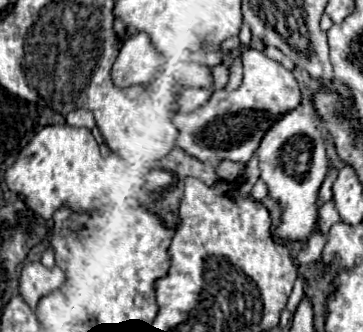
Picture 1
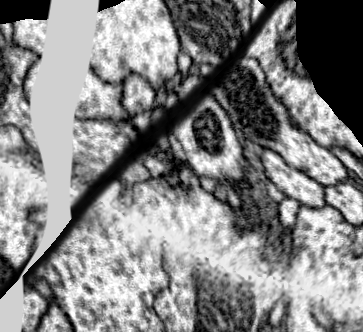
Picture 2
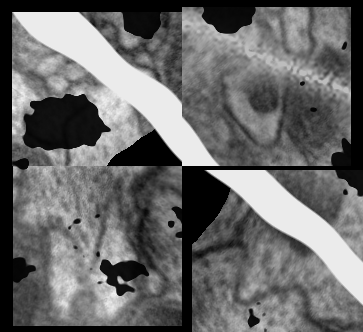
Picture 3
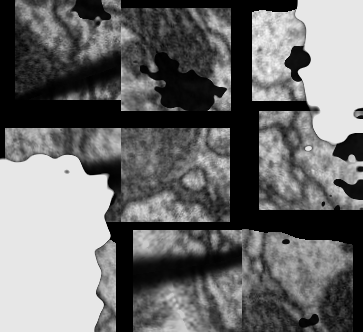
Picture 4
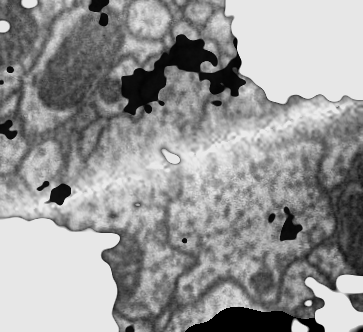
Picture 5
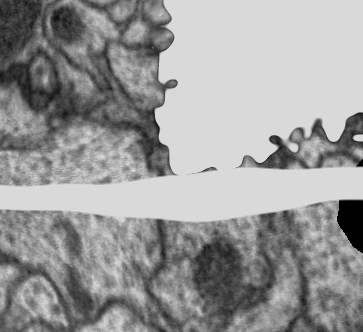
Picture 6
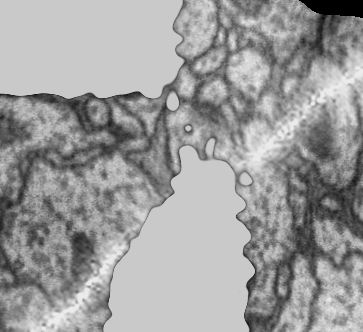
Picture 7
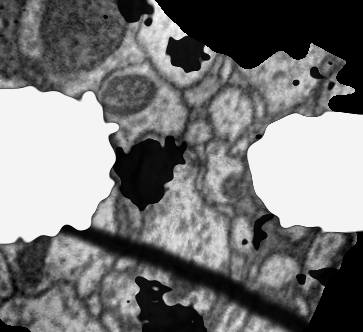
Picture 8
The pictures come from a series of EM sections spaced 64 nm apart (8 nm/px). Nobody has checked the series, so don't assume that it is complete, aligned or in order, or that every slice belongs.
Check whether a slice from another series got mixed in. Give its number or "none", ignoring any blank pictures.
none

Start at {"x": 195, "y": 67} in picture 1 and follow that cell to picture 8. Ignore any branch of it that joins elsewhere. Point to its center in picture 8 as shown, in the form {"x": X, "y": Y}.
{"x": 199, "y": 132}

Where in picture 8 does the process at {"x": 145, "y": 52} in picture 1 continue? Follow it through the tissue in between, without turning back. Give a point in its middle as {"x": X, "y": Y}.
{"x": 134, "y": 102}

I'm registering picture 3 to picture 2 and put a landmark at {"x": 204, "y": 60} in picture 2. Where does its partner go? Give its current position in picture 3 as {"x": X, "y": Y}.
{"x": 158, "y": 41}

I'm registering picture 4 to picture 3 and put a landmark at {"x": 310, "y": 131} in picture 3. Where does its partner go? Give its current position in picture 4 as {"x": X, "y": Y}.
{"x": 262, "y": 323}

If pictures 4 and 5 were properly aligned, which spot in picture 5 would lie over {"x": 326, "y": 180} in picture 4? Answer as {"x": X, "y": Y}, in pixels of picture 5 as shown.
{"x": 196, "y": 101}

